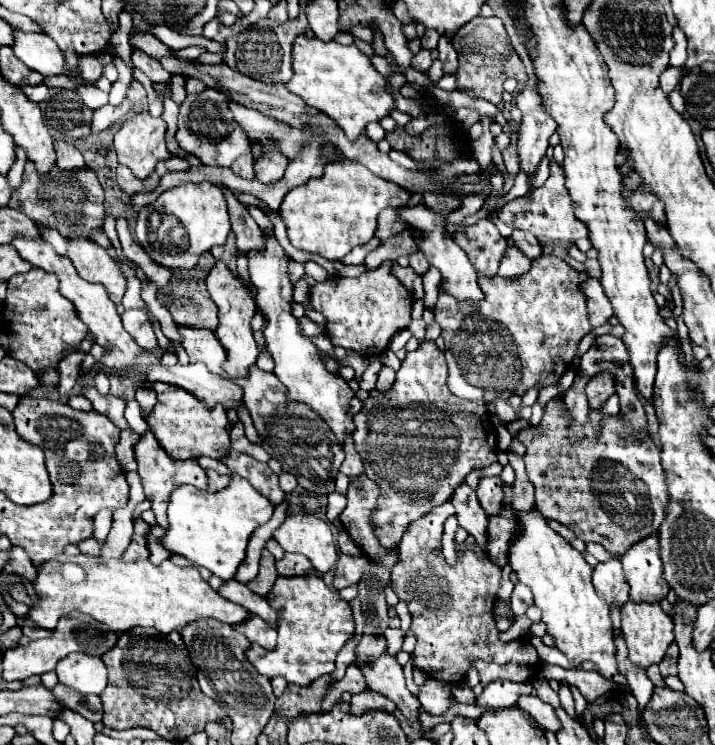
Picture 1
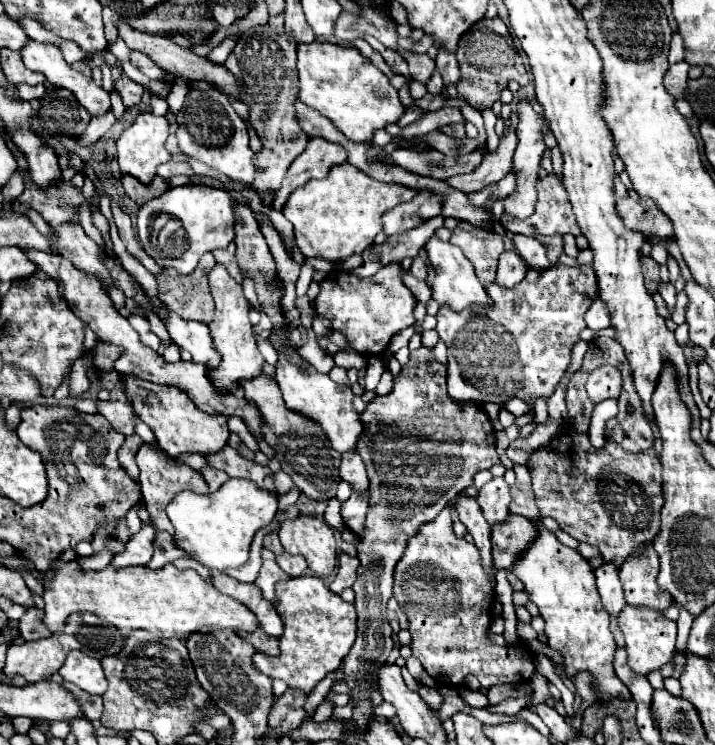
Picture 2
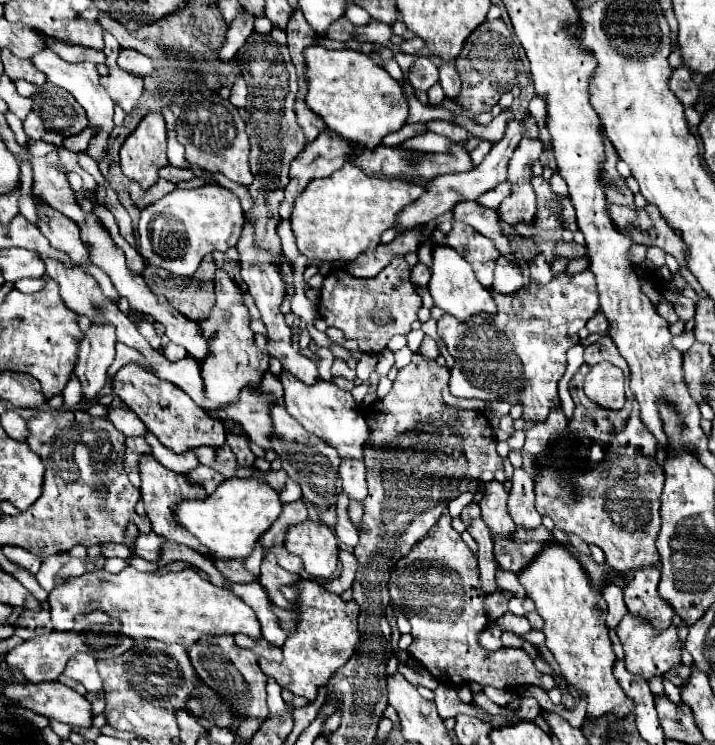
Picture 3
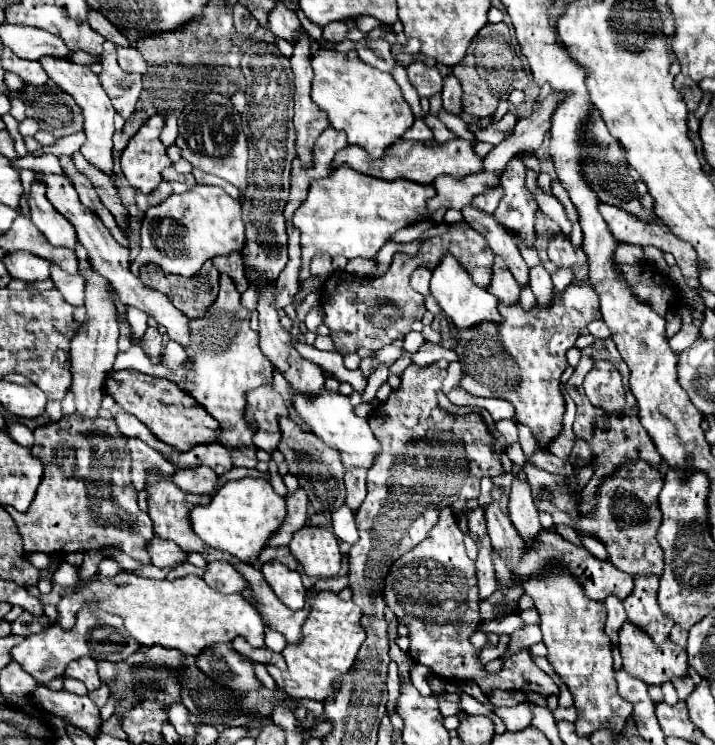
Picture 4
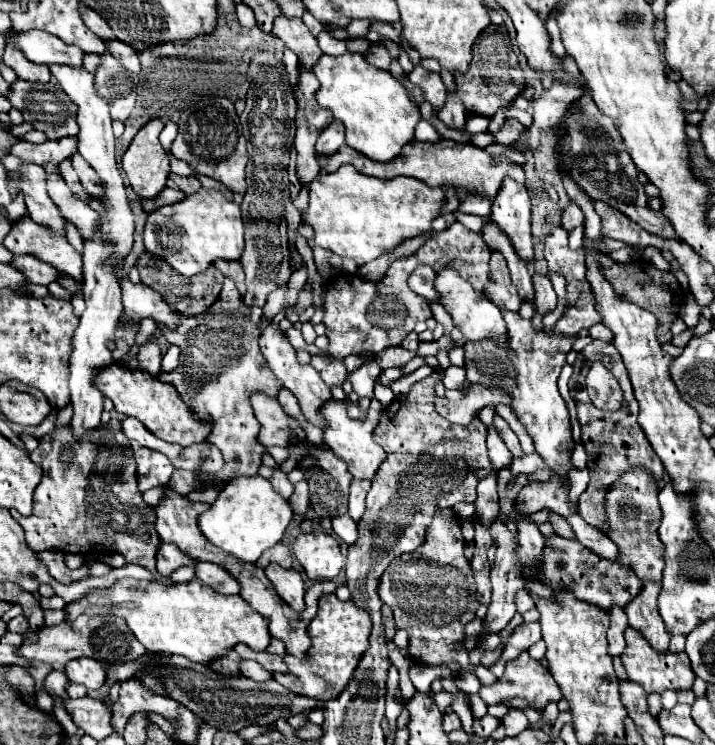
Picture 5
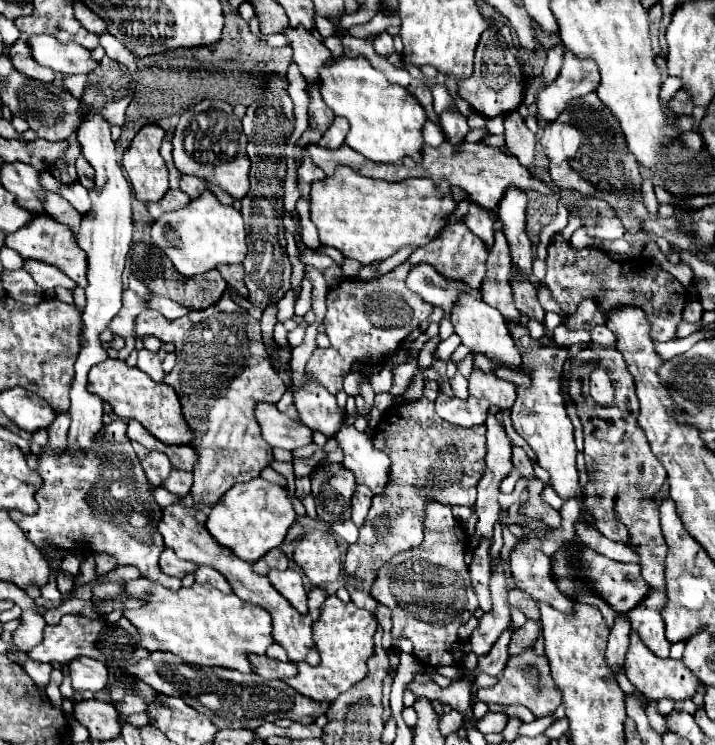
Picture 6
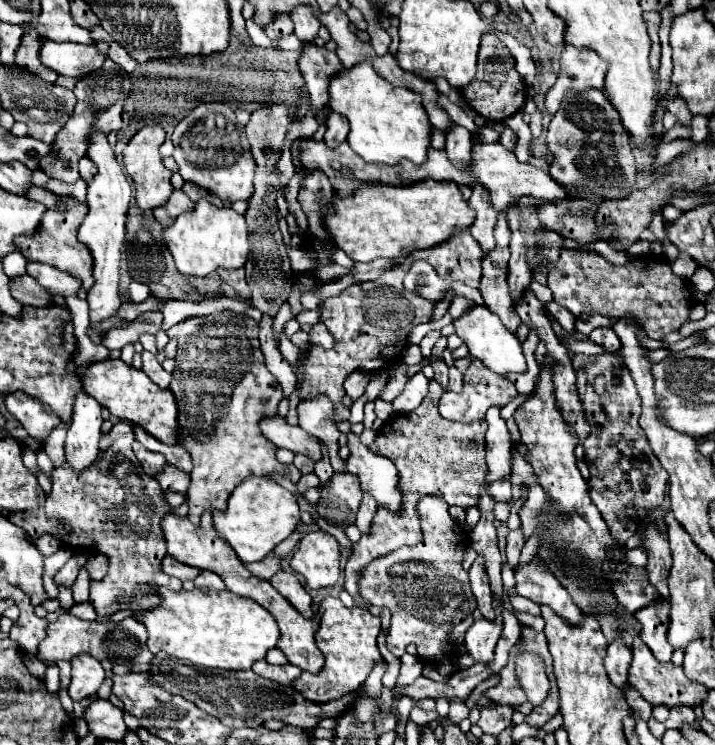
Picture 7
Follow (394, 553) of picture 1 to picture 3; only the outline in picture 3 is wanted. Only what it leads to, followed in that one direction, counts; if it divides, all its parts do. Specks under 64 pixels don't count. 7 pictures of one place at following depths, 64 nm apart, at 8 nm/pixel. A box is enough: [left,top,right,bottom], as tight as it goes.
[348,500,364,526]

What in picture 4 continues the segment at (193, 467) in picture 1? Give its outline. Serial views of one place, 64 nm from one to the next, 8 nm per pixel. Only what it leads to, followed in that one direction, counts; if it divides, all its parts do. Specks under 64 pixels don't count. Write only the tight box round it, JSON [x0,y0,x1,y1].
[146,472,218,560]

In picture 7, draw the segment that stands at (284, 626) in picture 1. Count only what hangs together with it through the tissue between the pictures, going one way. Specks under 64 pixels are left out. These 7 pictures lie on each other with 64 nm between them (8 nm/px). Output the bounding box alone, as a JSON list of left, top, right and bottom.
[294,598,382,702]

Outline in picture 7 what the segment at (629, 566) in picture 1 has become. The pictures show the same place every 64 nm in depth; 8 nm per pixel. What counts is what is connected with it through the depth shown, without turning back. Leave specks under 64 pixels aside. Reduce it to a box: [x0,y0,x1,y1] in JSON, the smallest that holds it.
[634,598,672,662]

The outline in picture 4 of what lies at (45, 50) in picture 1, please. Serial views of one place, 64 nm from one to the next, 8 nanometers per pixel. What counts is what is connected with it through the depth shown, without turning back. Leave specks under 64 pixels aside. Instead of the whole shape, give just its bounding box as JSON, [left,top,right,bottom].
[40,56,114,174]

